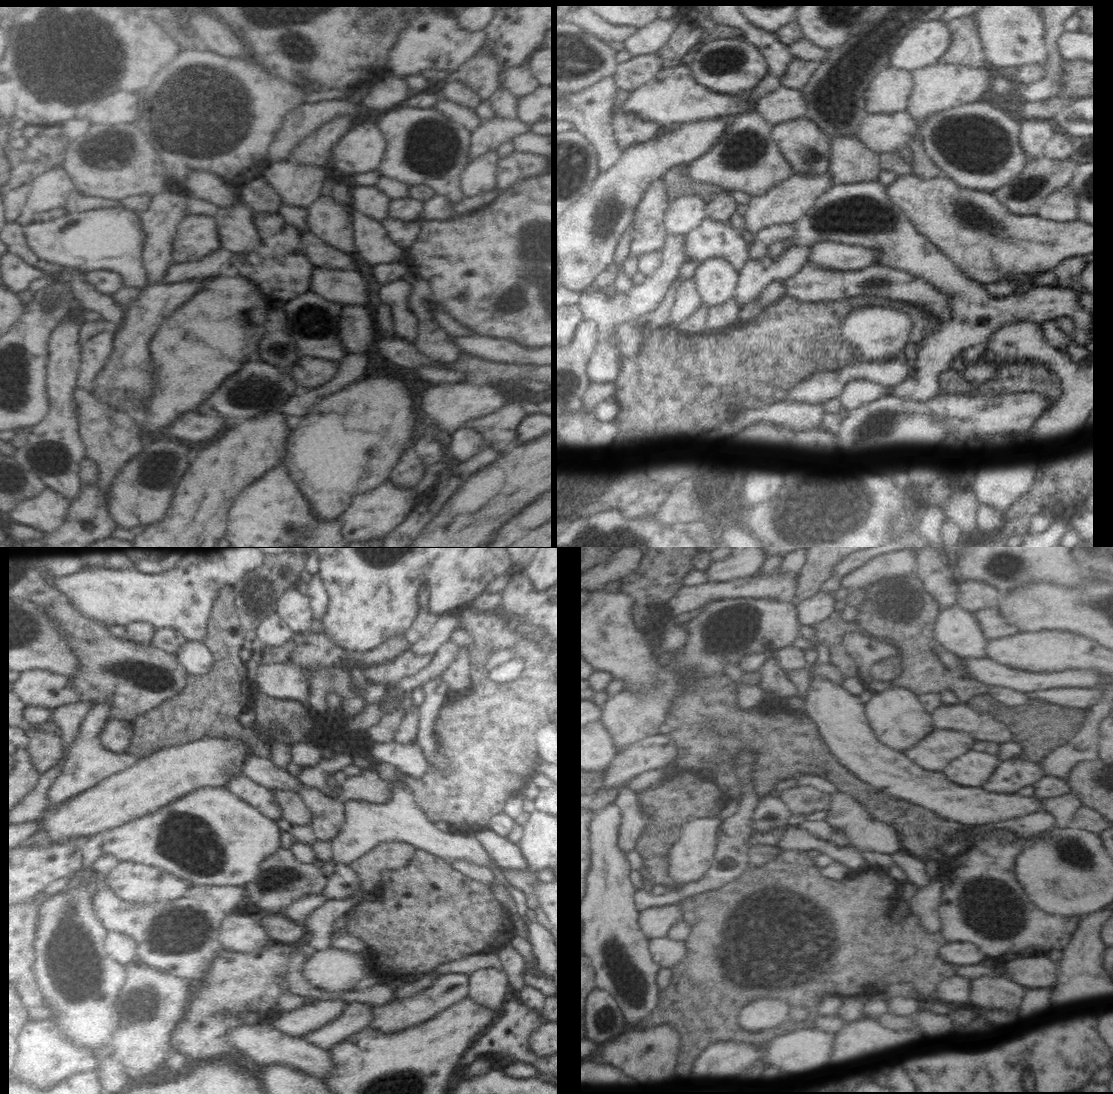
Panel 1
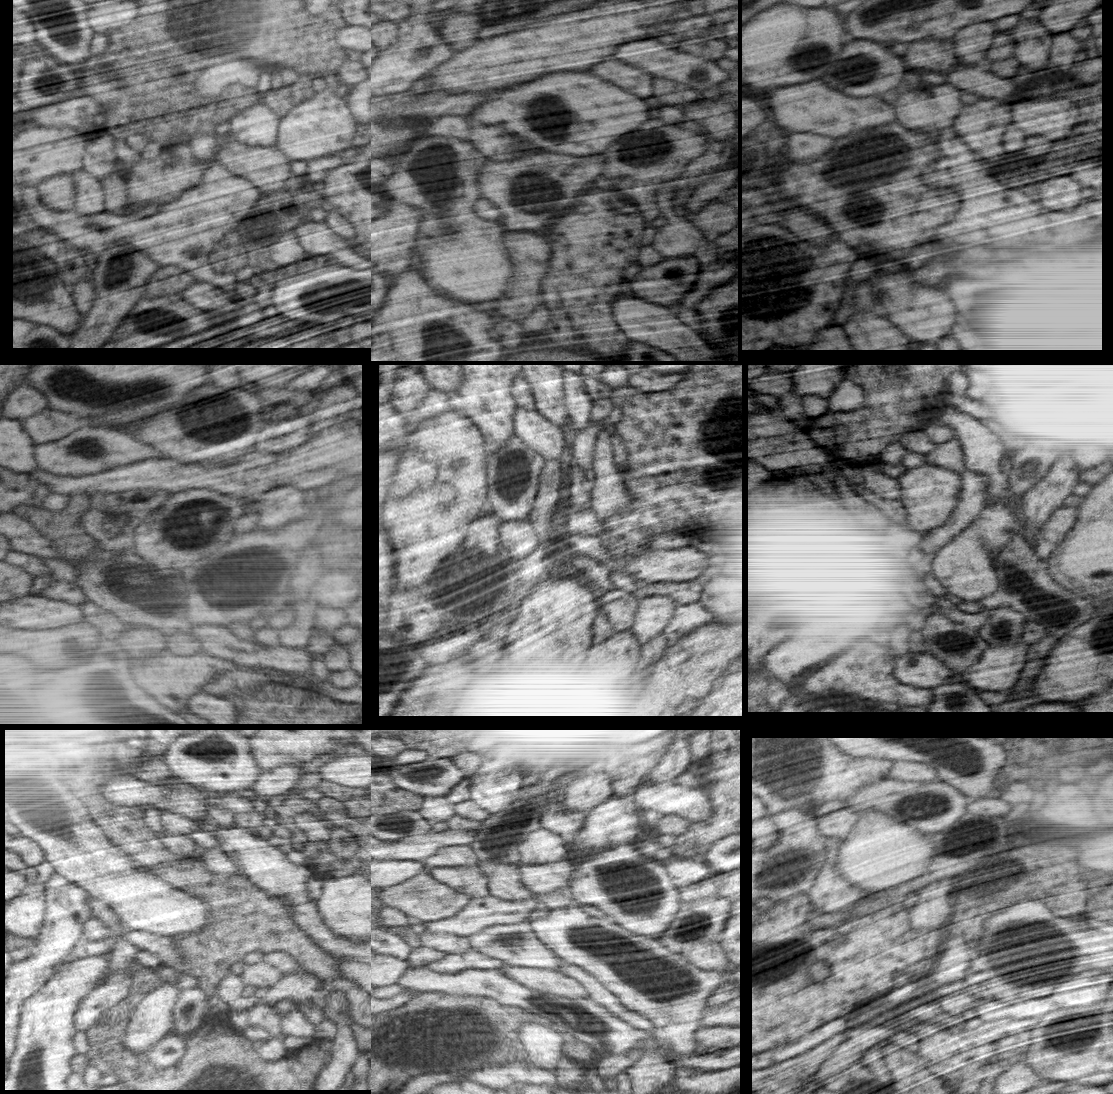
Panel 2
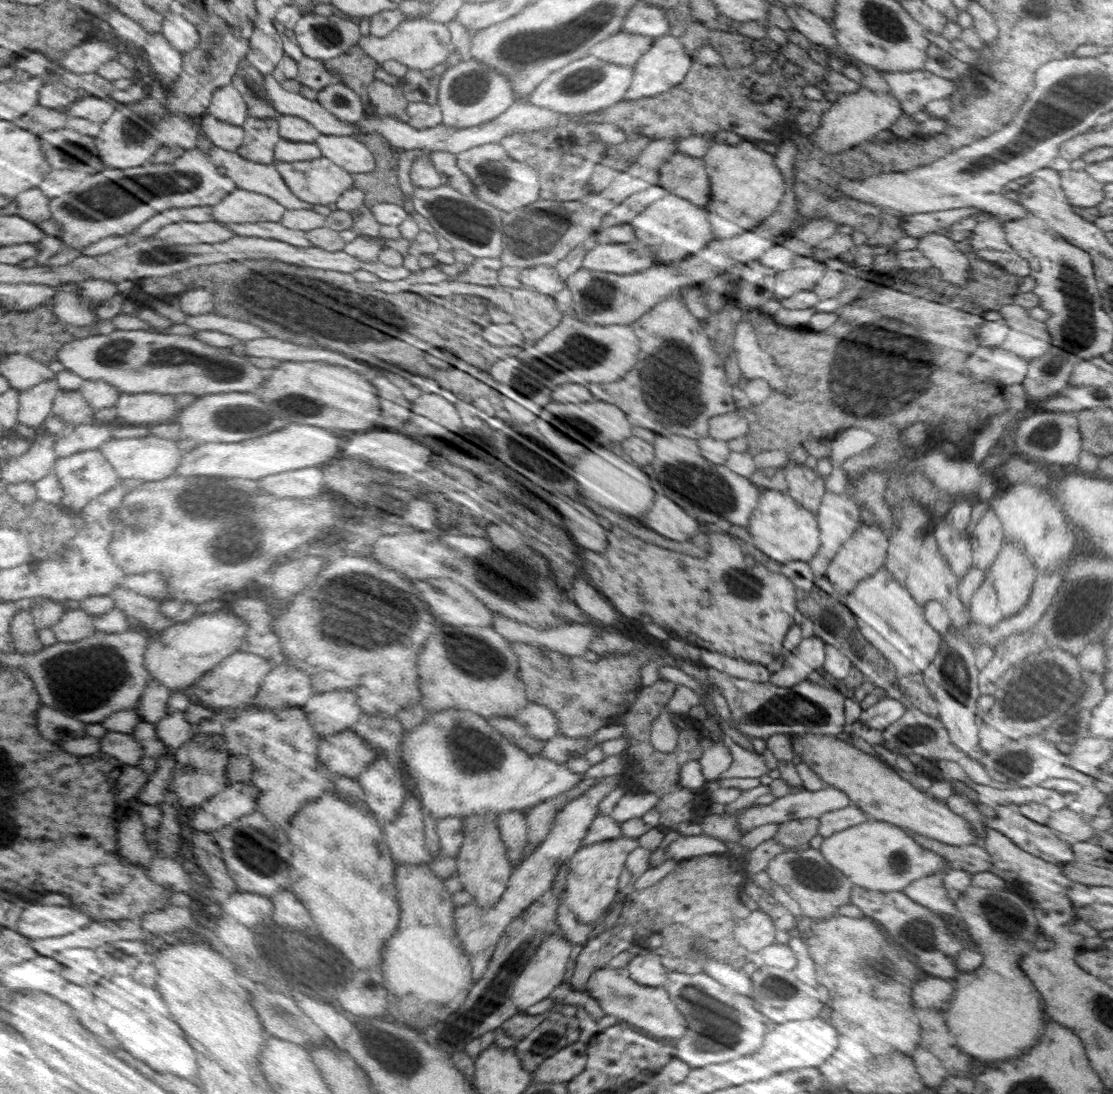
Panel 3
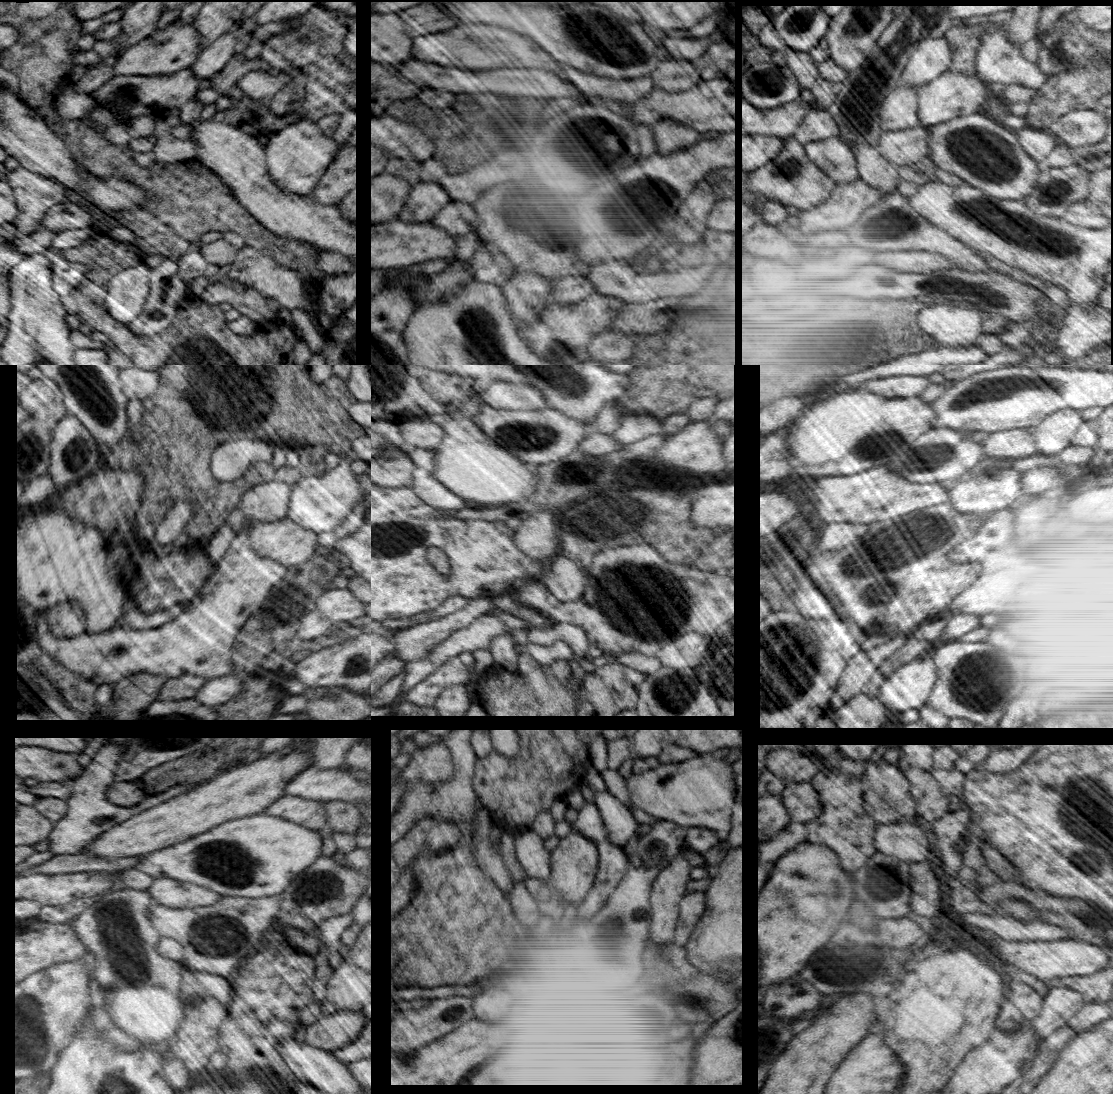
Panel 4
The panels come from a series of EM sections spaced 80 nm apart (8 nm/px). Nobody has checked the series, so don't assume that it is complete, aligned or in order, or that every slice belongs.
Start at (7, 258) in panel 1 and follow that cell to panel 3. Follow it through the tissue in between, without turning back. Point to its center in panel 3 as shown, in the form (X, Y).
(536, 876)

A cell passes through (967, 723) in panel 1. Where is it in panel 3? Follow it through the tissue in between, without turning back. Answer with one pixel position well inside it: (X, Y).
(543, 234)

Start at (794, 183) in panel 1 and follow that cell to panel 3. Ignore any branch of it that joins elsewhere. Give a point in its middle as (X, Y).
(268, 181)

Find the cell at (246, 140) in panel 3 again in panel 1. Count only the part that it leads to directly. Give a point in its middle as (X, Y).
(851, 161)

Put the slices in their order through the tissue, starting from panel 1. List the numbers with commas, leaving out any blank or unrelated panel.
1, 4, 2, 3

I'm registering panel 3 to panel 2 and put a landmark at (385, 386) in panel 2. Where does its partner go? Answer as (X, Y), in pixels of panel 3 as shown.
(405, 775)

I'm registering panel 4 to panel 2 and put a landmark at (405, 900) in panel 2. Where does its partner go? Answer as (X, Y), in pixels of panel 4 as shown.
(781, 185)

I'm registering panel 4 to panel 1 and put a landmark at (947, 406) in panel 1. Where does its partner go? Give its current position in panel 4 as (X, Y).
(1060, 376)

